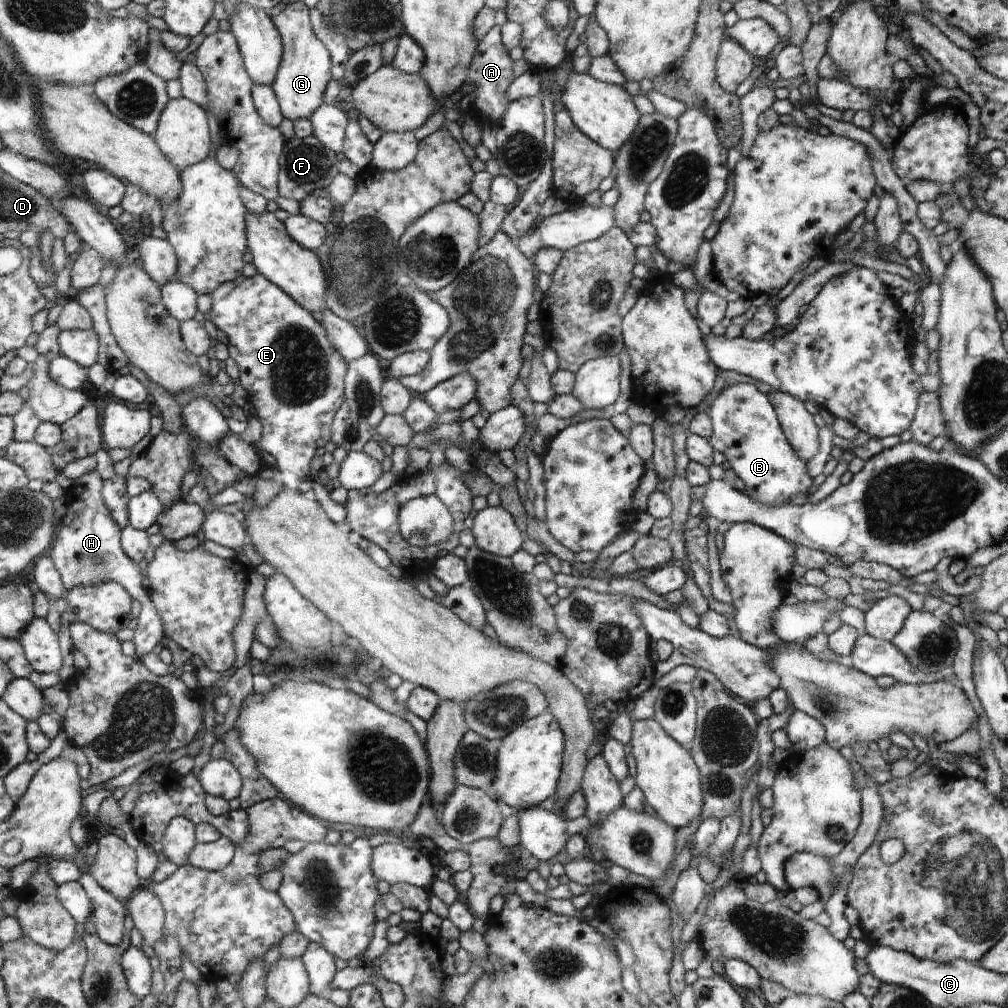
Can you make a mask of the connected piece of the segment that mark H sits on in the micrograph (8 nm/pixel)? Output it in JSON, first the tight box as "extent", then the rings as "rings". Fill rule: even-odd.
{"extent":[50,470,165,658],"rings":[[[98,470],[76,481],[76,484],[68,492],[69,509],[63,518],[63,524],[57,532],[56,540],[50,550],[56,566],[62,574],[66,589],[70,592],[76,586],[91,586],[116,582],[122,584],[124,589],[136,598],[142,606],[142,612],[138,618],[138,626],[134,630],[134,658],[143,658],[152,653],[154,647],[165,637],[162,618],[158,616],[151,598],[148,598],[146,590],[142,588],[142,576],[136,562],[124,553],[123,532],[118,521],[112,517],[110,508],[104,500],[104,480]]]}

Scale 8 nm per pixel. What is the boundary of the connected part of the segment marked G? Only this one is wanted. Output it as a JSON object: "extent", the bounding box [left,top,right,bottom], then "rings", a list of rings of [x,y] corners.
{"extent":[271,1,331,121],"rings":[[[303,1],[288,3],[282,11],[271,17],[279,29],[283,42],[283,59],[280,72],[276,72],[272,88],[279,100],[283,118],[294,121],[312,116],[322,105],[326,84],[330,82],[331,57],[326,46],[314,34],[310,24],[310,10]]]}

